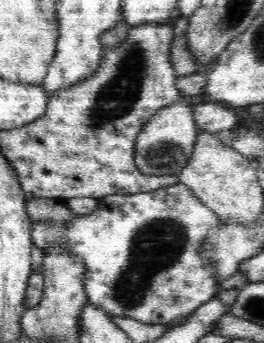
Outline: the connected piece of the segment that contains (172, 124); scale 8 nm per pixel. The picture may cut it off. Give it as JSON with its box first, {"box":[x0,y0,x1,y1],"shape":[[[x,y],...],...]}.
{"box":[135,98,198,176],"shape":[[[183,98],[169,106],[161,108],[149,121],[137,136],[135,144],[135,167],[137,171],[151,176],[178,176],[189,163],[198,128],[193,116],[194,101]]]}

